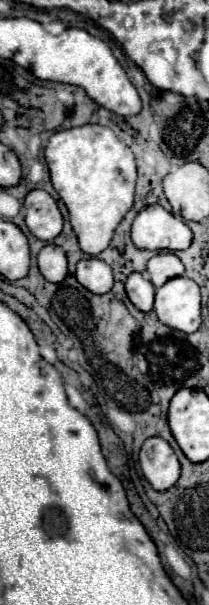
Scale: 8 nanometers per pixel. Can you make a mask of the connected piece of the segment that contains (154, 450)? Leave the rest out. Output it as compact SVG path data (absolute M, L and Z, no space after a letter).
M150 437L140 449L140 467L156 491L170 489L180 477L180 461L162 437Z

